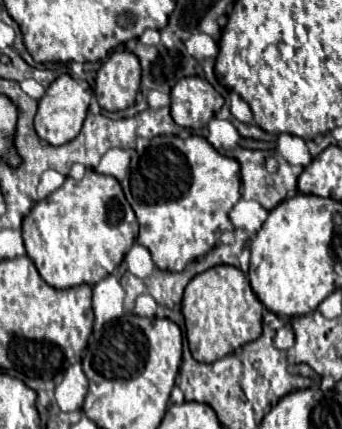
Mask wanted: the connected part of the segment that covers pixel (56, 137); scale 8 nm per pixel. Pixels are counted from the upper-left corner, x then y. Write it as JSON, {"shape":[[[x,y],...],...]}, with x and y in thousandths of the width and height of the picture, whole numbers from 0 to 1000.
{"shape":[[[205,172],[170,177],[140,200],[135,219],[111,238],[111,261],[105,261],[105,275],[99,275],[99,298],[105,298],[111,317],[152,340],[181,340],[181,336],[211,331],[240,303],[240,289],[246,289],[251,266],[257,266],[263,233],[269,233],[269,205],[251,186],[211,182]]]}

